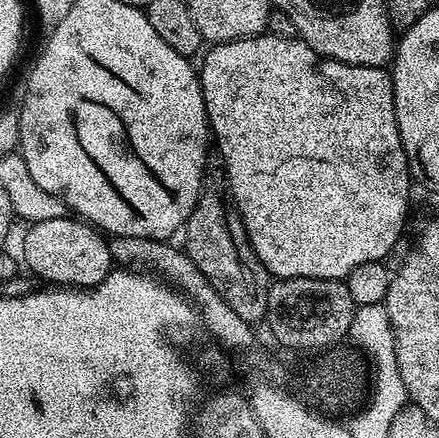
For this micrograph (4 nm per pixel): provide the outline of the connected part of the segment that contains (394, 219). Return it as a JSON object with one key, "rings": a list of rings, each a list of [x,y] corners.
{"rings":[[[258,35],[256,37],[246,37],[244,41],[229,41],[226,45],[213,45],[210,53],[204,54],[205,62],[199,65],[199,76],[201,79],[201,94],[205,100],[205,116],[208,120],[212,136],[215,138],[215,145],[219,150],[219,156],[225,166],[225,175],[229,178],[229,192],[232,204],[236,212],[241,214],[241,221],[245,225],[245,232],[249,235],[249,241],[253,245],[255,255],[264,263],[274,278],[283,277],[332,277],[343,279],[359,263],[368,261],[385,261],[388,253],[397,245],[397,240],[401,237],[401,232],[405,229],[405,216],[409,213],[409,185],[411,186],[411,174],[409,172],[409,161],[405,157],[405,148],[399,135],[397,126],[397,116],[395,115],[395,99],[393,98],[393,79],[384,68],[363,67],[362,65],[348,65],[342,61],[334,61],[332,57],[322,57],[316,53],[307,42],[294,37],[276,37],[272,35]]]}

